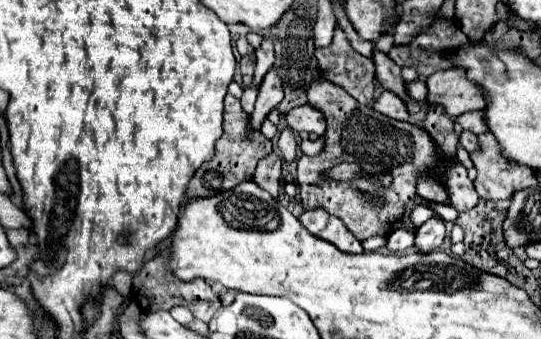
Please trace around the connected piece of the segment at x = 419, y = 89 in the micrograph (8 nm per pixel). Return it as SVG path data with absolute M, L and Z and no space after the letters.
M417 81L417 83L407 83L407 93L411 93L411 97L417 103L423 103L427 97L427 85L425 81Z

